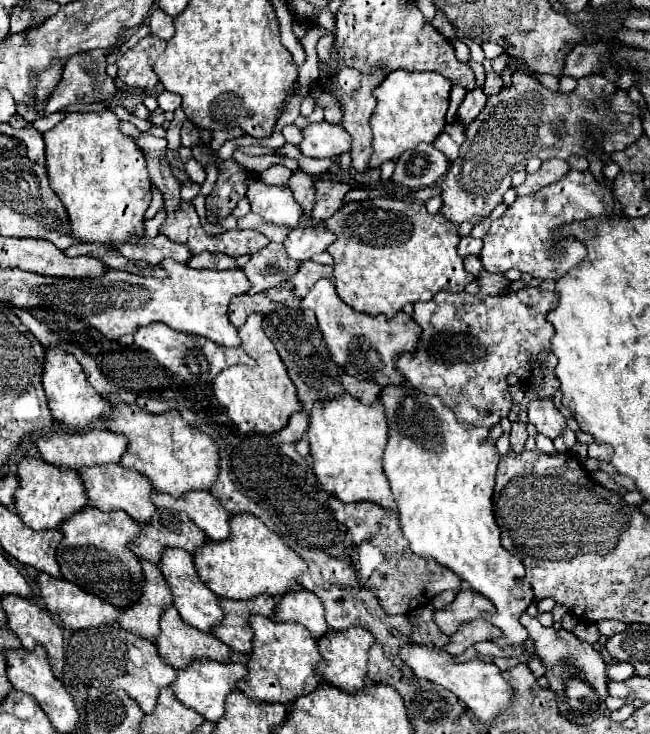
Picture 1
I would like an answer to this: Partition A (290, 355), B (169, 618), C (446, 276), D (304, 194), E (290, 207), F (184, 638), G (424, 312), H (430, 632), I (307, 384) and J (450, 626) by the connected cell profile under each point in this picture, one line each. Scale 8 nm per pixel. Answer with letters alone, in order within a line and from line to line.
A I
B F
C
D
E
G
H
J

